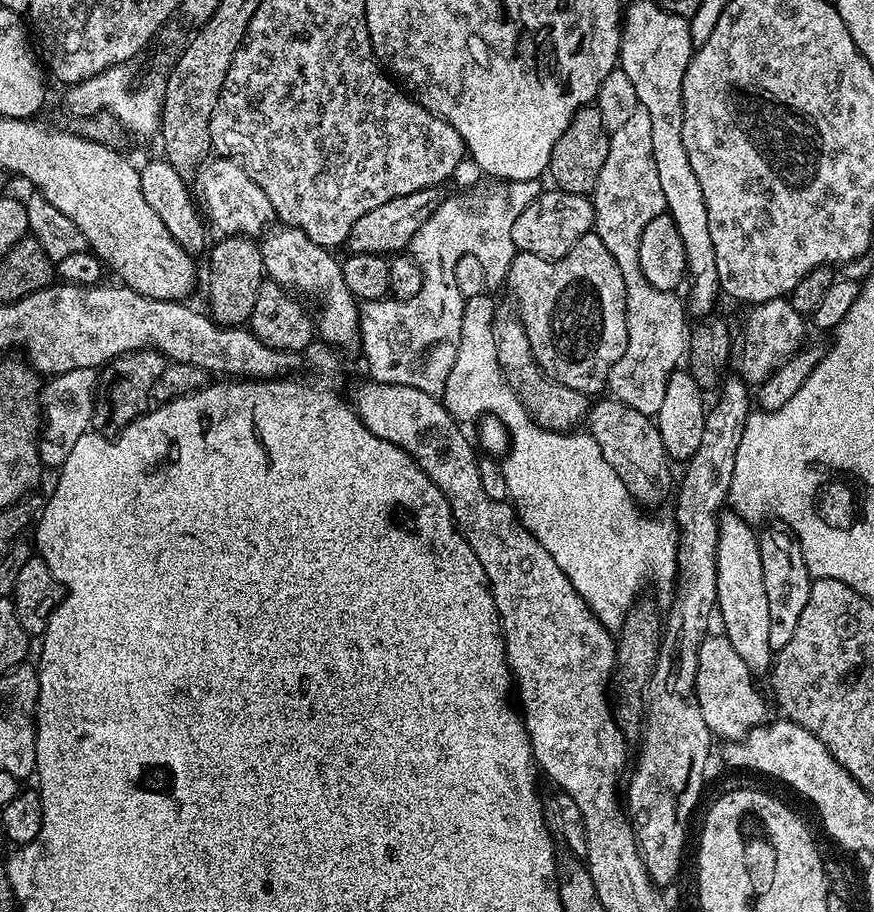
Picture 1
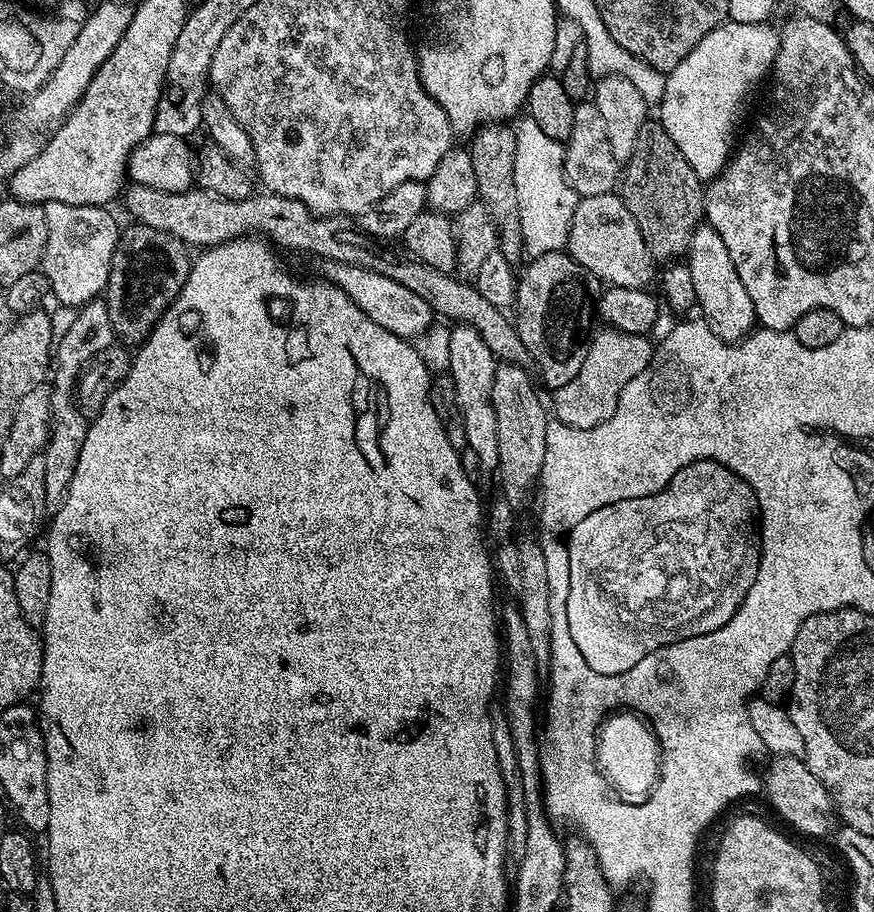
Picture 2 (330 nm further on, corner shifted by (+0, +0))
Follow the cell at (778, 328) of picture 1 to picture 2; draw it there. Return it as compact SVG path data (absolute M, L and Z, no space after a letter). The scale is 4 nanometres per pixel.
M706 222L697 225L693 237L690 238L686 263L690 278L694 278L698 312L708 329L719 340L725 340L728 344L744 339L758 324L754 302L750 302L750 294L746 294L742 278L738 278L738 270L734 270L734 262L730 262L730 253L722 243L718 230L714 230Z

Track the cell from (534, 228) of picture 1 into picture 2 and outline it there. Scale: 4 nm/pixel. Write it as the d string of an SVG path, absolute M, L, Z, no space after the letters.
M615 191L606 194L594 194L577 199L574 218L570 222L570 234L568 235L569 256L573 256L582 267L590 274L594 274L601 285L614 288L648 288L657 279L658 268L646 242L643 241L642 233L638 230L638 224L634 220L630 210L624 204L620 194Z

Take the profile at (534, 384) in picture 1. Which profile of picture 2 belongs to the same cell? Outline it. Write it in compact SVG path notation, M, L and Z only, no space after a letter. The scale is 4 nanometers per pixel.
M497 122L481 127L471 137L470 147L479 203L486 206L496 224L498 251L514 266L519 265L520 255L523 257L526 252L518 218L518 190L514 190L514 146L517 139L517 133L512 133L508 126Z

